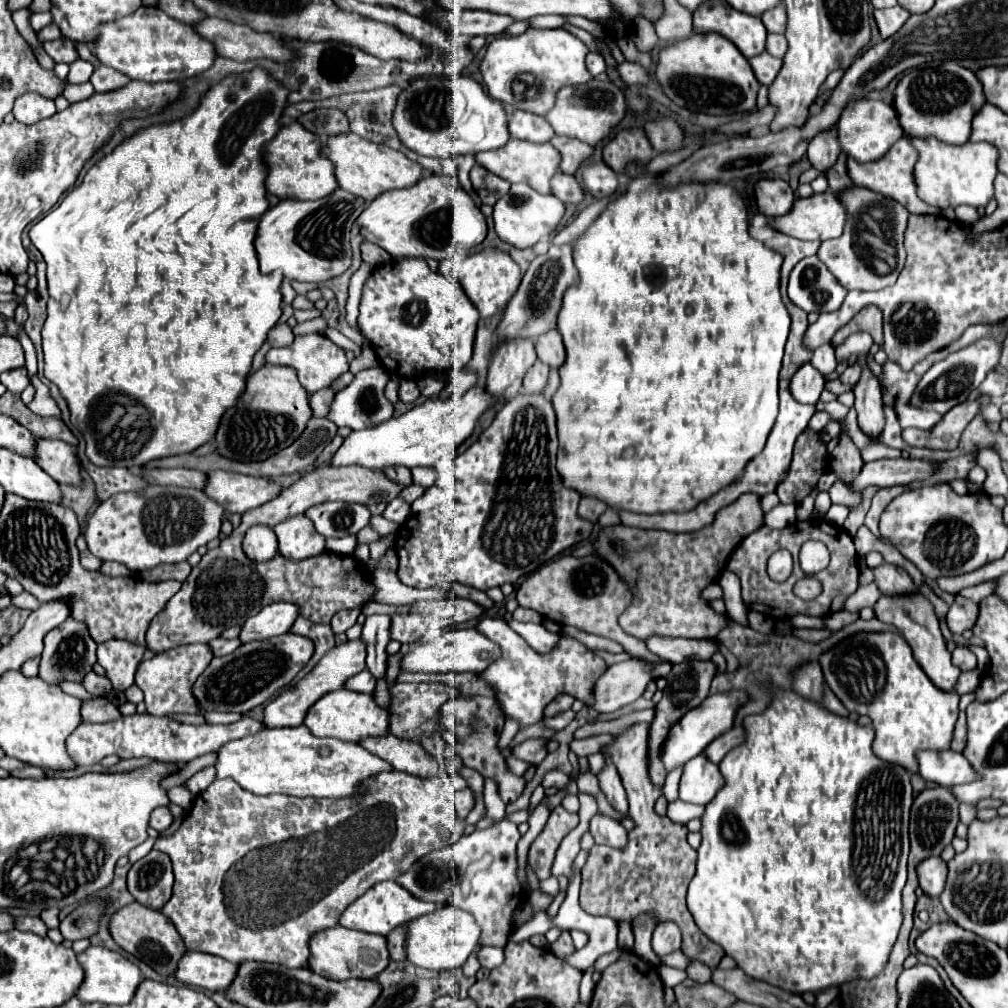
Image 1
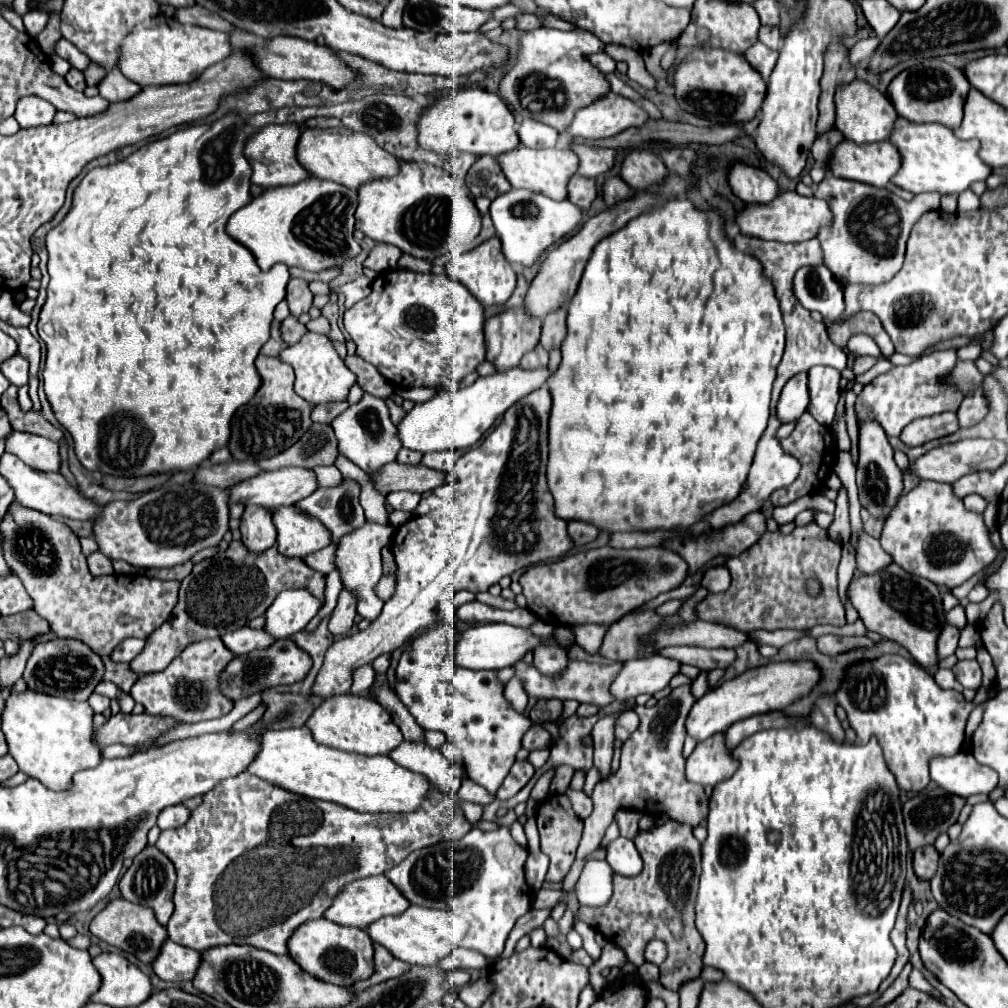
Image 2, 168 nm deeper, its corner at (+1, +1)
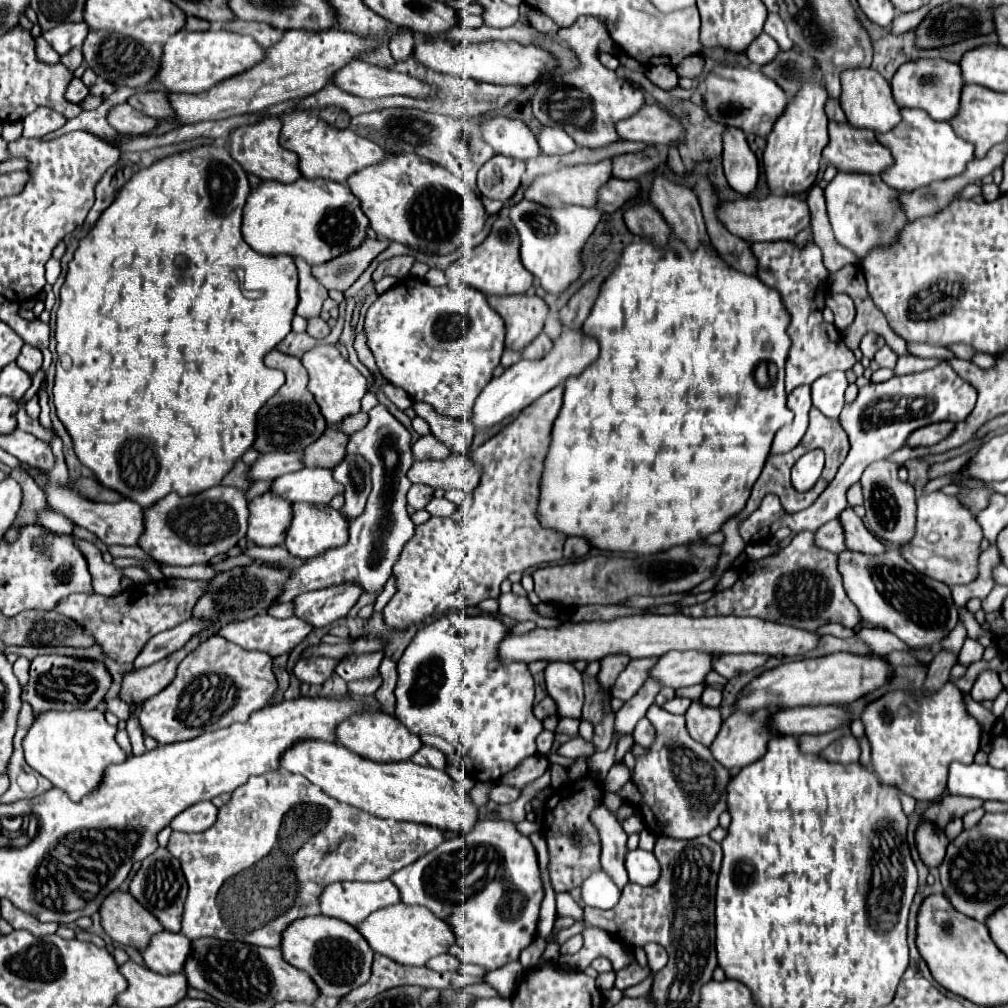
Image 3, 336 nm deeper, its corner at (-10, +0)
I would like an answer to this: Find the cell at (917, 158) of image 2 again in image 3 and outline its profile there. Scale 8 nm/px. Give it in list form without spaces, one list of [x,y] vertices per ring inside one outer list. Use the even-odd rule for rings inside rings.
[[[901,109],[901,123],[889,133],[879,133],[879,141],[887,145],[895,157],[893,169],[883,173],[883,181],[899,191],[915,191],[919,187],[927,187],[933,181],[945,181],[961,175],[967,169],[967,163],[975,159],[975,147],[961,137],[955,135],[949,123],[933,121],[921,109]]]

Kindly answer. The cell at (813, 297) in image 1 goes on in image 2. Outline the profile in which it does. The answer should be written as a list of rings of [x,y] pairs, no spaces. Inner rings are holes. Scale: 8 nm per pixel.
[[[826,266],[800,268],[794,278],[794,294],[808,310],[818,310],[824,320],[838,320],[844,312],[844,294]]]

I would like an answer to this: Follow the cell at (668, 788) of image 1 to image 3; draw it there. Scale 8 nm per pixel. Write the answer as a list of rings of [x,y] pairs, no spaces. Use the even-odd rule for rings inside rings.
[[[699,699],[691,701],[691,707],[685,713],[687,717],[687,729],[691,733],[691,737],[699,743],[703,743],[705,747],[709,747],[713,743],[713,739],[719,733],[719,727],[723,723],[721,713],[715,707],[703,705]]]

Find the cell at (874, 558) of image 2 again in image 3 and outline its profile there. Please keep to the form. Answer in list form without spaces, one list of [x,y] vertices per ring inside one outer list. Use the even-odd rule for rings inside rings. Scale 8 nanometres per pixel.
[[[847,507],[845,513],[839,515],[839,521],[843,523],[845,541],[847,541],[849,551],[857,551],[857,553],[865,553],[865,555],[881,555],[881,553],[889,551],[889,547],[863,525],[861,517],[857,517],[851,507]]]

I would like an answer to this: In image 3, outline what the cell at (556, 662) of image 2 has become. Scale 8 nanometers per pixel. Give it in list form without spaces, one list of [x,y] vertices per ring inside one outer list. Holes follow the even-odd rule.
[[[551,661],[545,669],[545,683],[549,695],[555,699],[559,717],[581,717],[583,681],[573,663]]]

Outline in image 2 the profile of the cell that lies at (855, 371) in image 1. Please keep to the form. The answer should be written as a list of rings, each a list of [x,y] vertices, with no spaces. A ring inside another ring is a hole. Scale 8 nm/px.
[[[858,356],[856,364],[854,364],[854,374],[856,374],[856,376],[858,376],[858,374],[864,374],[866,370],[870,370],[870,368],[876,364],[876,360],[878,360],[878,358],[874,358],[874,356]]]

